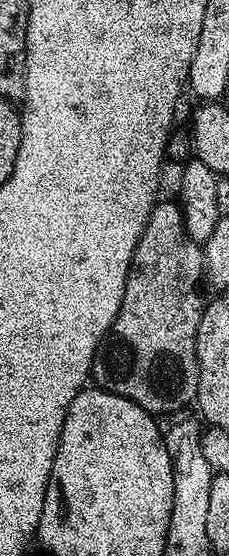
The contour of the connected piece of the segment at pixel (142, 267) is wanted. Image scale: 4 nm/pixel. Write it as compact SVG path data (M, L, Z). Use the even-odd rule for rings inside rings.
M165 198L159 199L154 205L152 214L148 218L148 222L144 226L144 234L140 234L138 245L134 251L134 257L130 263L130 273L128 274L128 282L124 286L124 298L120 302L120 310L114 319L114 325L110 331L106 333L106 339L102 341L101 348L94 358L94 370L92 380L97 387L103 388L106 392L111 392L117 396L128 398L132 402L139 404L142 409L151 414L159 414L158 412L178 412L181 408L186 408L195 403L198 398L198 359L196 358L196 326L200 326L200 318L204 307L204 296L202 300L202 288L204 289L204 269L206 267L206 259L202 257L203 245L197 244L188 234L188 230L184 226L184 218L182 217L182 205Z

